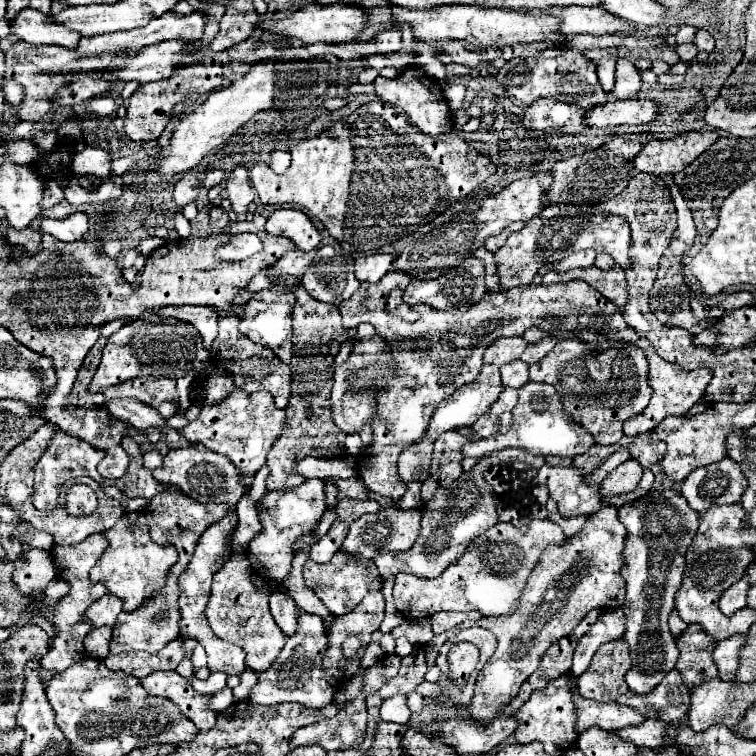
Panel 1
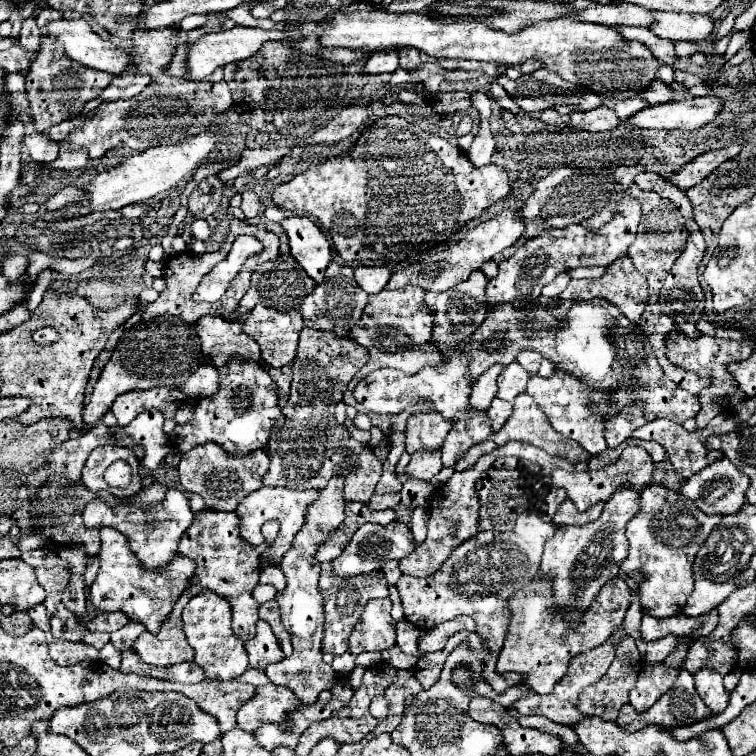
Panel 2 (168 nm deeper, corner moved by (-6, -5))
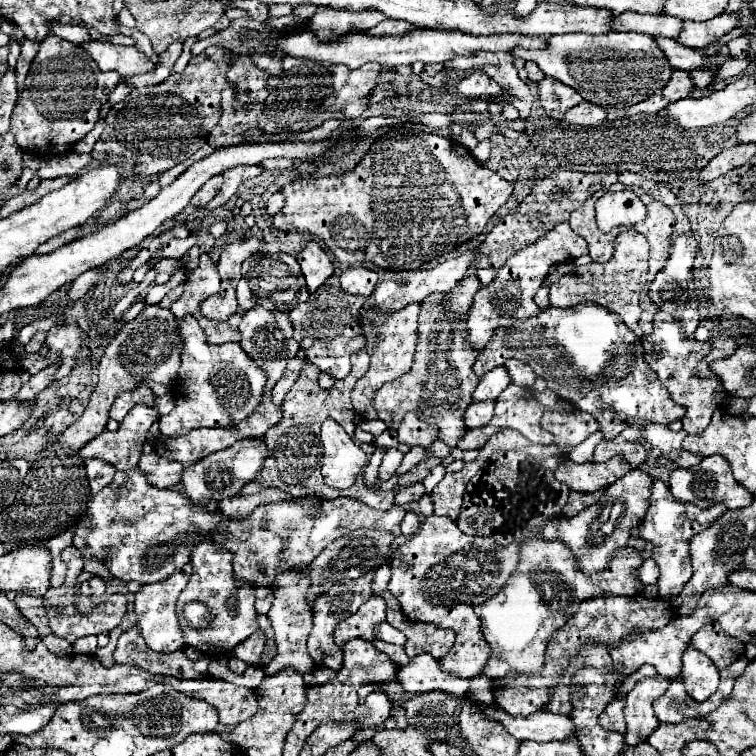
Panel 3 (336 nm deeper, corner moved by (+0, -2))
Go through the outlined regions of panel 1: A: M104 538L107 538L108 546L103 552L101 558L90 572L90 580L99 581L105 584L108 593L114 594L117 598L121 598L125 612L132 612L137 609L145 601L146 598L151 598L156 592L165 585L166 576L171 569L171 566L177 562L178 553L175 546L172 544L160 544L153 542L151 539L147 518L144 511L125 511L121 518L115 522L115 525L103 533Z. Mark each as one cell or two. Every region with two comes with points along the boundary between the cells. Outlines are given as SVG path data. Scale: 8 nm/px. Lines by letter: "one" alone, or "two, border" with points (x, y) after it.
A: one

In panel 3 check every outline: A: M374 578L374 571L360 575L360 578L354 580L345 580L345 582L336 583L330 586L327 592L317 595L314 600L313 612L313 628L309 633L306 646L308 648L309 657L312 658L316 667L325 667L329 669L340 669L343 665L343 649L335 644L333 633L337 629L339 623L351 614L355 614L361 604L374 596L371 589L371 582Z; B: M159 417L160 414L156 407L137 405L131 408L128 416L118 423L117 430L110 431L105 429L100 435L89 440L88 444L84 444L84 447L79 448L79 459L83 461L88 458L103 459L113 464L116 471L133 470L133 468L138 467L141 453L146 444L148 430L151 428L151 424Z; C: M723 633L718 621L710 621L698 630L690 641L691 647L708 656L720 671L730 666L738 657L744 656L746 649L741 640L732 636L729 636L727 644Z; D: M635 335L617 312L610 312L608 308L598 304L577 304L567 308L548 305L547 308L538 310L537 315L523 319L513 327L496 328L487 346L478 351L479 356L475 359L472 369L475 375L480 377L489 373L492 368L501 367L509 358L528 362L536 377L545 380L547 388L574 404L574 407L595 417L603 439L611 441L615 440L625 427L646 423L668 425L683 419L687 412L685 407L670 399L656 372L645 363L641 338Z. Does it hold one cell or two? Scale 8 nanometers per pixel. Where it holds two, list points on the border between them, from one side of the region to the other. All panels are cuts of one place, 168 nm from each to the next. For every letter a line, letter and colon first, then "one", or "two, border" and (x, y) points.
A: one
B: one
C: one
D: one

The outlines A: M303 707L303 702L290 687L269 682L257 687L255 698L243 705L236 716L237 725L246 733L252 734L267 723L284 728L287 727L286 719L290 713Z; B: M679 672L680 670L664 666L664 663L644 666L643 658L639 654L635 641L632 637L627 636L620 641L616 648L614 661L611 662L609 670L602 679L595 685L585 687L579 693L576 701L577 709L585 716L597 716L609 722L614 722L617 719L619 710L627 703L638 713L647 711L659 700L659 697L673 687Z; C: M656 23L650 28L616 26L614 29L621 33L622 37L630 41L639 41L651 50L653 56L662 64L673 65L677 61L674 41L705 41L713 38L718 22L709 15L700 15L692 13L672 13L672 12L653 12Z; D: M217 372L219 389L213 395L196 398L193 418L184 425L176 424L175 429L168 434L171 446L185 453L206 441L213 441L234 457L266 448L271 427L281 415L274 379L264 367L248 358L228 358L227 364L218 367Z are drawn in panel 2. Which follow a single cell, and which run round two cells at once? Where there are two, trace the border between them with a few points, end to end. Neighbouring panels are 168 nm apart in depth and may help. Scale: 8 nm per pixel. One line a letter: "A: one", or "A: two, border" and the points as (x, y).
A: one
B: two, border (644, 666), (634, 686), (628, 692), (629, 702)
C: two, border (650, 27), (657, 35), (673, 41)
D: one

